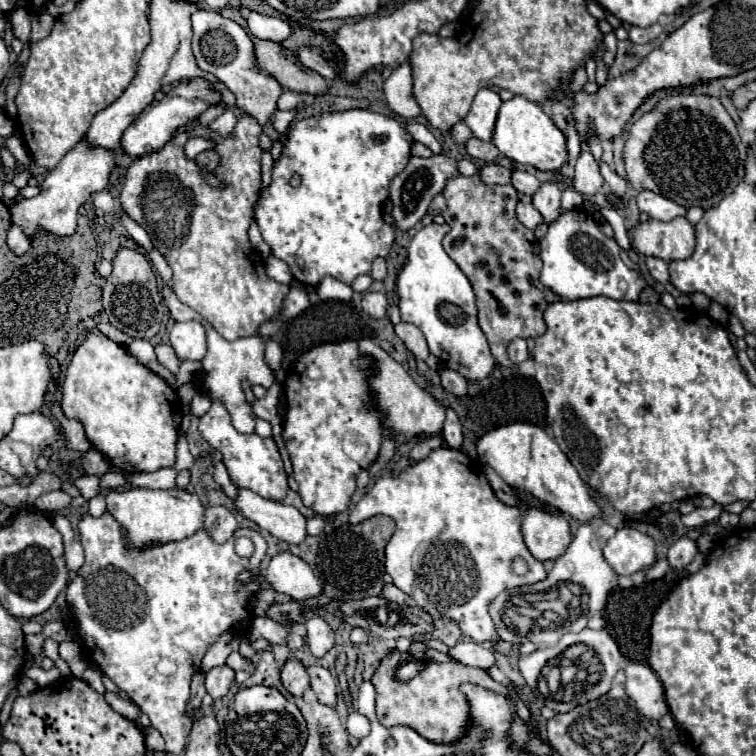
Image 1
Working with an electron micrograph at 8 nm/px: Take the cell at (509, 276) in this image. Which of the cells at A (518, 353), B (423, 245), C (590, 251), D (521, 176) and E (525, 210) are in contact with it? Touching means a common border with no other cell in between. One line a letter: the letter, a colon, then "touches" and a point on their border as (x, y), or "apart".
A: touches (508, 352)
B: touches (472, 289)
C: touches (541, 264)
D: touches (514, 187)
E: touches (518, 218)

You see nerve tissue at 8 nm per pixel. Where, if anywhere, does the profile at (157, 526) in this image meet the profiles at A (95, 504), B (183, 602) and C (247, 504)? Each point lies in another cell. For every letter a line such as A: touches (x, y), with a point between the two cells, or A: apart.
A: touches (105, 500)
B: touches (149, 543)
C: apart

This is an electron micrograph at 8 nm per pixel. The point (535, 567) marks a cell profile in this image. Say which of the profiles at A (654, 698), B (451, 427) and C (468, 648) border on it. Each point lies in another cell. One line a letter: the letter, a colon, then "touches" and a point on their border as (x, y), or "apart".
A: apart
B: touches (452, 447)
C: touches (475, 641)

